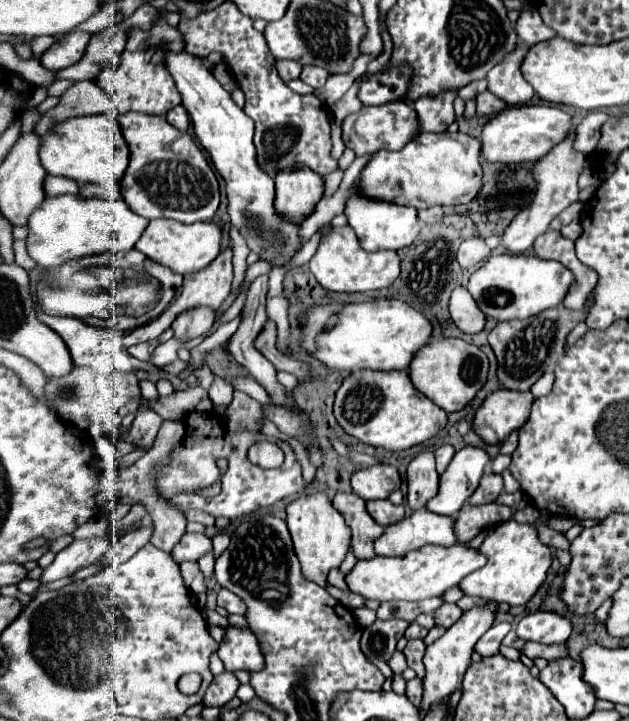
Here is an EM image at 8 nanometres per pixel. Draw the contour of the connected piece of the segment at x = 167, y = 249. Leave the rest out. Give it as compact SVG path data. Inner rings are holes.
M153 219L143 231L141 239L135 245L137 251L153 259L155 263L163 263L175 273L193 273L207 267L221 251L221 229L215 223L195 223L183 225L179 221L169 219Z

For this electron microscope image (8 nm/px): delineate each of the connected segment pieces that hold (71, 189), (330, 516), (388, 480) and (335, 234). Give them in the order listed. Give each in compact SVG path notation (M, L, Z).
M47 175L45 183L43 183L43 189L45 189L47 197L63 195L63 193L77 193L77 183L73 179L67 179L67 177Z
M317 493L299 497L287 507L287 527L291 531L295 553L301 561L305 579L317 583L319 587L327 587L329 571L337 569L349 551L349 531L343 517L331 507L331 501L325 493Z
M373 465L353 473L351 487L353 493L361 499L387 499L391 491L399 489L401 479L395 467L391 465Z
M333 227L333 231L329 229L323 235L317 253L309 261L309 269L327 291L365 293L373 289L385 289L399 277L399 257L395 251L367 253L361 249L351 227Z

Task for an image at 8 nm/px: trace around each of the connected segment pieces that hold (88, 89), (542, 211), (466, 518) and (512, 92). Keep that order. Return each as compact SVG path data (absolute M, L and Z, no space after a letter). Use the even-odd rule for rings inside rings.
M75 81L61 97L59 103L43 113L39 123L35 125L37 135L45 135L55 123L75 115L97 115L97 113L113 113L113 103L107 99L107 93L95 81Z
M571 127L571 131L567 133L567 137L561 143L557 143L547 155L543 155L541 159L537 159L533 163L531 175L535 181L535 197L529 205L529 211L521 211L519 215L515 215L515 219L507 227L507 233L503 233L503 239L501 239L501 243L511 253L523 253L523 251L531 249L537 235L547 231L549 223L561 211L565 211L571 203L577 201L577 195L579 195L577 181L579 181L579 175L583 173L583 167L585 167L585 155L575 151L573 143L575 143L575 129Z
M465 503L459 515L455 517L453 531L459 543L469 543L481 529L489 529L507 519L511 519L511 509L499 503L487 503L487 505Z
M517 45L497 67L493 67L487 75L489 89L509 105L519 105L531 101L535 95L533 87L521 75L521 63L527 55L529 47Z

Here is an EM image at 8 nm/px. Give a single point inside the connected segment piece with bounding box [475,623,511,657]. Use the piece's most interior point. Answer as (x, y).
(489, 644)

